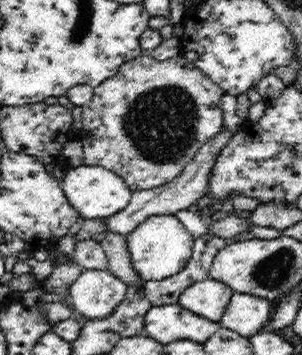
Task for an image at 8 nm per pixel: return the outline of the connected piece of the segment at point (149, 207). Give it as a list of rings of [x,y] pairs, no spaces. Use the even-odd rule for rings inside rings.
[[[223,125],[218,134],[214,134],[206,144],[202,144],[200,150],[194,155],[194,158],[182,168],[182,172],[176,178],[173,178],[166,184],[162,184],[162,186],[150,188],[150,190],[133,191],[128,206],[125,206],[115,215],[103,218],[105,223],[108,224],[109,232],[118,233],[127,237],[147,218],[154,215],[176,215],[180,210],[186,210],[189,206],[197,204],[198,200],[203,196],[210,195],[212,169],[222,149],[231,141],[233,136],[232,131]]]

